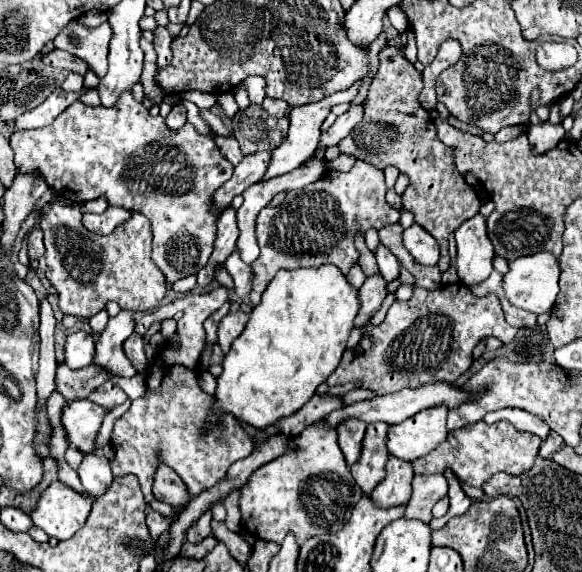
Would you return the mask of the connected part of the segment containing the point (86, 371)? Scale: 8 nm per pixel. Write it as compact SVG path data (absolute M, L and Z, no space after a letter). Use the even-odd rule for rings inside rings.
M61 364L55 376L55 390L59 390L67 398L67 402L83 400L89 398L89 394L109 378L109 372L103 372L103 368L97 368L95 364L89 364L79 370Z

